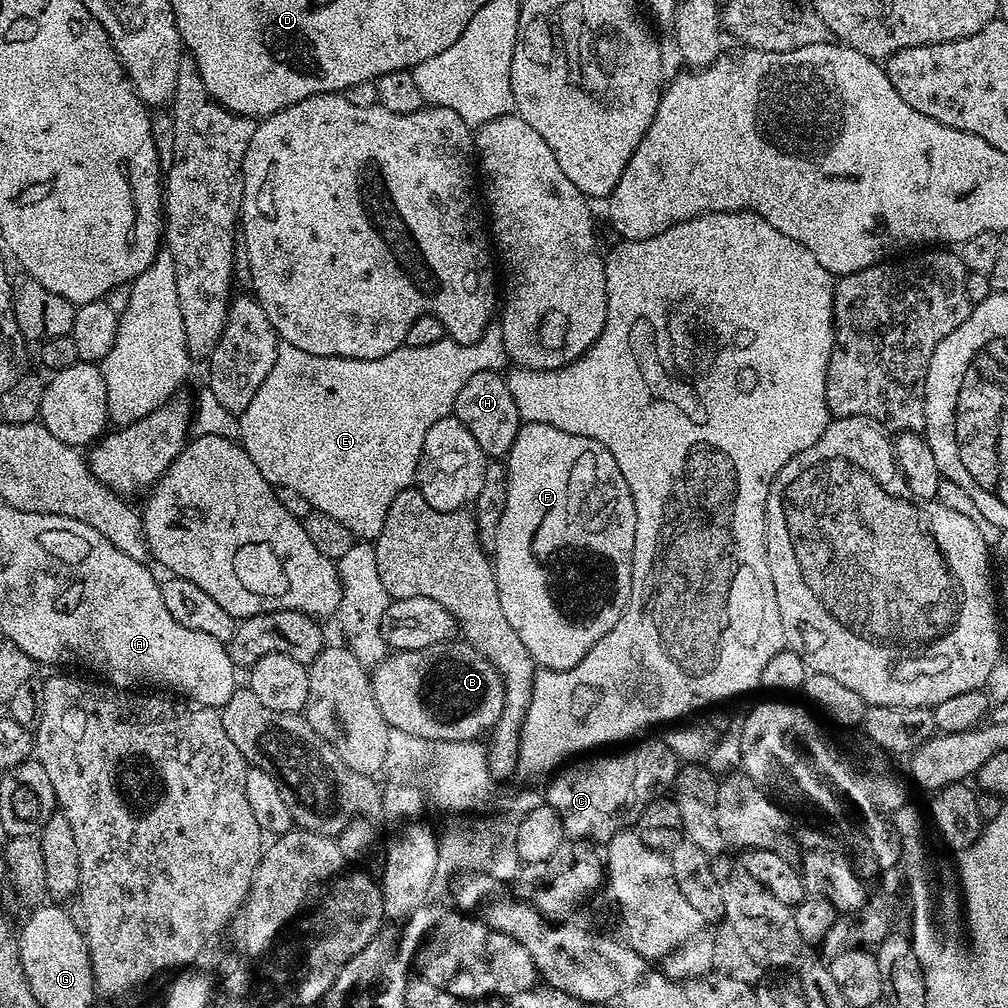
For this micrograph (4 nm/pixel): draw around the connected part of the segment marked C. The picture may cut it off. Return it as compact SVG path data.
M652 738L625 747L620 750L625 752L617 756L592 754L587 758L573 759L547 781L546 803L556 811L558 818L562 818L565 837L607 845L619 832L629 831L635 826L638 818L642 818L642 810L675 785L682 763L680 757L668 745L667 739L648 739Z

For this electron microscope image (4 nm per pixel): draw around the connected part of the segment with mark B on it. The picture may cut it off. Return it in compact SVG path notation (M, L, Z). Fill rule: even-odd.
M460 638L443 640L440 644L426 646L426 650L410 650L409 652L393 651L371 669L370 675L372 677L372 689L374 690L374 702L378 702L378 710L382 710L382 718L386 718L389 729L397 728L398 730L402 730L402 734L414 734L414 738L476 742L485 734L491 733L493 725L498 720L498 714L502 714L504 687L502 686L502 678L498 674L498 670L490 662L486 662L486 658L482 658L482 654L478 654L478 650L474 650Z

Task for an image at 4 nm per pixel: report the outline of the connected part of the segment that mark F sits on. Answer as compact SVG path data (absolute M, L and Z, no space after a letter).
M521 423L518 438L514 438L514 446L510 446L506 457L506 502L502 510L502 518L496 527L494 545L494 567L498 582L498 602L502 602L502 614L506 614L506 622L514 626L518 638L522 638L526 650L534 658L540 668L550 670L570 670L590 654L594 642L606 638L610 630L614 630L618 618L626 610L626 602L632 589L632 555L634 554L634 530L636 529L636 511L634 498L630 494L630 486L626 486L626 478L622 478L622 470L618 470L618 462L614 462L614 454L602 446L594 438L586 438L582 434L566 434L566 430L558 430L549 424Z

